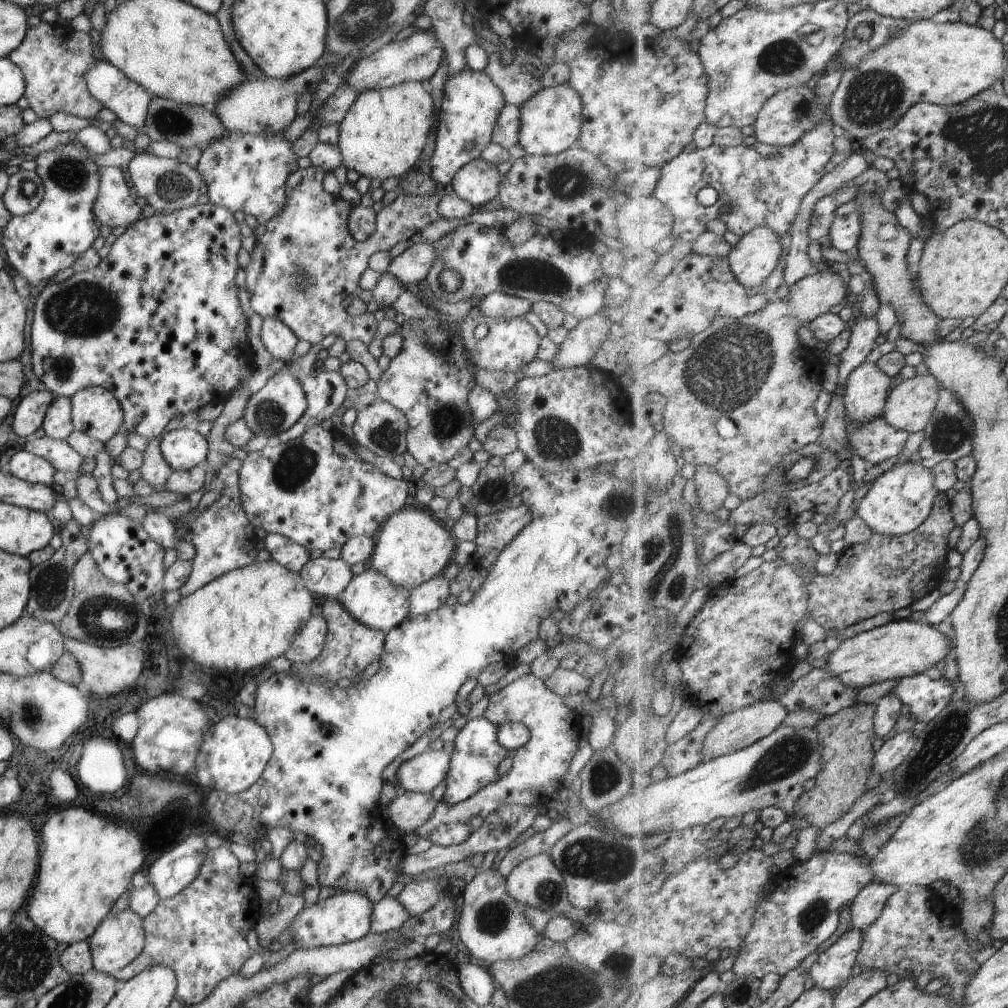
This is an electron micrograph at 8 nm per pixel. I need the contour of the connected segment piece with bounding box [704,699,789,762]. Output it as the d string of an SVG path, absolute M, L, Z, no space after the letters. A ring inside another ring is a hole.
M771 699L724 715L717 721L716 726L707 734L707 738L705 738L705 761L709 762L715 758L738 752L746 747L751 747L767 736L774 734L776 732L775 730L785 720L789 720L789 710L785 708L785 704Z

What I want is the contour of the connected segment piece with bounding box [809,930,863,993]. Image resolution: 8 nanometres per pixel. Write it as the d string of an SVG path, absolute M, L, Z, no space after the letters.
M842 931L834 940L835 943L819 956L819 959L809 971L815 988L821 988L821 990L832 993L837 992L851 977L851 972L853 972L857 961L857 954L859 954L863 945L863 931Z

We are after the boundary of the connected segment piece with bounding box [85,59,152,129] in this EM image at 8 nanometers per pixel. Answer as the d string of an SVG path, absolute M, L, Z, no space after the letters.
M103 59L85 72L87 90L103 109L109 109L123 124L141 128L152 96L135 82L126 79L120 70Z

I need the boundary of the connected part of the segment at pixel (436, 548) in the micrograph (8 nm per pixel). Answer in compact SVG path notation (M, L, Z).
M403 508L387 518L387 522L381 526L373 551L367 561L367 568L383 574L387 580L391 580L395 586L403 590L411 591L433 576L440 575L448 566L452 558L456 542L449 532L444 530L443 524L437 519L431 518L425 510L417 508Z

